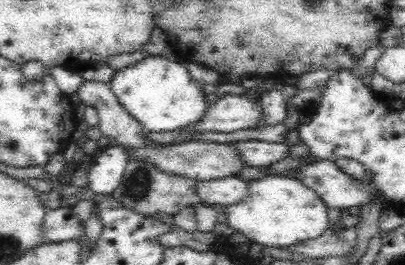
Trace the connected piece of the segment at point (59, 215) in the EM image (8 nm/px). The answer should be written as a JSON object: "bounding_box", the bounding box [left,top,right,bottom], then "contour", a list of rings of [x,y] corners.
{"bounding_box":[42,206,82,242],"contour":[[[70,206],[45,211],[42,231],[44,242],[59,242],[80,237],[82,228]]]}

